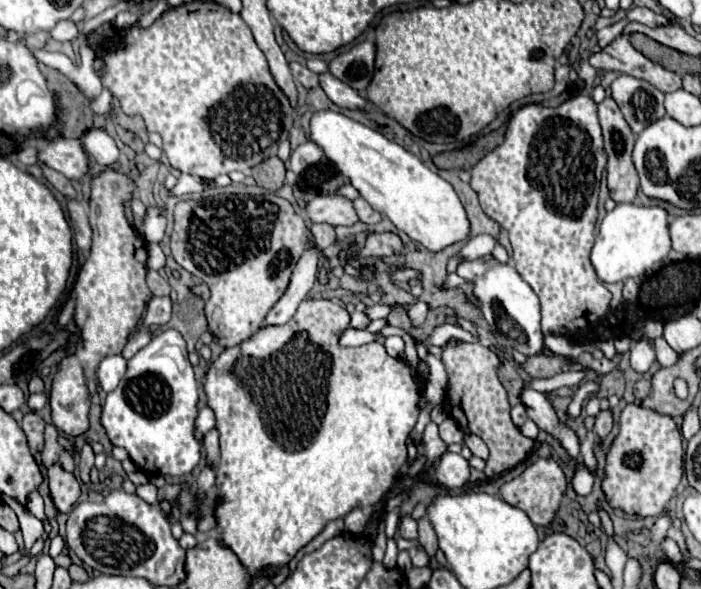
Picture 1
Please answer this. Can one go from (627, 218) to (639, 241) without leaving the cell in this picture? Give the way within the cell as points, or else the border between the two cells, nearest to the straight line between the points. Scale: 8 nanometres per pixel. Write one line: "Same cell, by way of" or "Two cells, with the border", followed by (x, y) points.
Same cell, by way of (632, 230)

